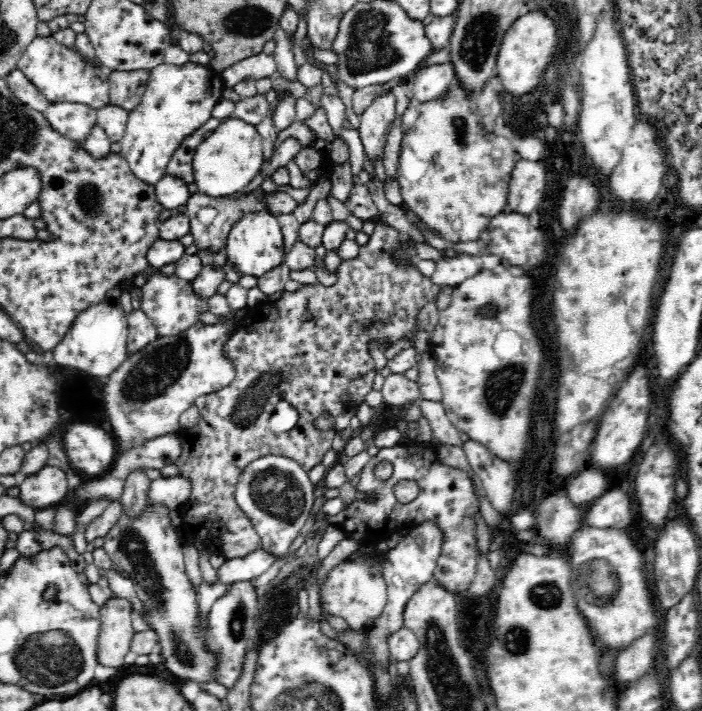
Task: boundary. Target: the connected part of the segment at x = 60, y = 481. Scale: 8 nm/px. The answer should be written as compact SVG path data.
M46 465L40 472L21 479L21 498L35 510L56 506L69 494L66 470Z

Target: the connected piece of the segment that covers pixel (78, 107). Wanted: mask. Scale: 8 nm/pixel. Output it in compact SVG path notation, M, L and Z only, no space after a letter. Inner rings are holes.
M55 102L43 112L52 130L84 148L97 122L97 109L78 102Z

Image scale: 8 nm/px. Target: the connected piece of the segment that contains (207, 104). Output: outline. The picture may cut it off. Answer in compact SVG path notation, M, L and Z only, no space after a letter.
M192 62L184 64L184 66L162 63L150 71L146 91L140 104L129 112L125 135L121 140L120 155L127 161L136 178L144 184L154 186L163 177L164 166L179 148L182 138L188 136L192 130L196 130L200 124L204 124L211 117L211 110L222 99L221 95L225 89L218 71Z

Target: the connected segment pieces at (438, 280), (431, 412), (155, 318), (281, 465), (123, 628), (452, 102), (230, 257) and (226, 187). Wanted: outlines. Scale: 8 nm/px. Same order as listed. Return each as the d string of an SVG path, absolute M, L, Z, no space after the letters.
M458 253L452 257L441 257L435 261L436 272L432 274L432 282L441 286L455 287L462 280L474 276L476 272L484 269L481 256Z
M420 398L415 404L420 406L421 416L426 419L428 426L432 429L437 445L445 443L461 446L459 430L448 418L441 402Z
M175 274L169 277L154 275L143 287L143 300L140 309L145 312L156 327L159 337L174 336L196 324L197 313L206 311L206 302L200 301L193 293L190 281L178 278Z
M268 455L246 465L235 484L235 500L260 535L261 547L272 556L288 555L292 542L300 536L315 497L308 473L291 458Z
M109 598L99 608L100 627L96 642L96 660L101 668L116 668L124 664L134 636L130 619L132 605L124 598Z
M456 80L445 99L421 103L413 98L403 113L405 140L402 141L398 165L397 180L402 204L412 210L414 216L430 230L456 244L480 238L490 219L503 211L510 172L520 160L506 138L482 133L476 115L467 105L468 97Z
M246 215L239 223L235 223L235 227L230 231L227 260L236 266L242 275L257 279L280 266L286 250L280 225L274 215Z
M236 113L218 123L203 137L194 150L192 170L197 192L211 197L230 196L256 184L264 173L262 139L254 124Z

